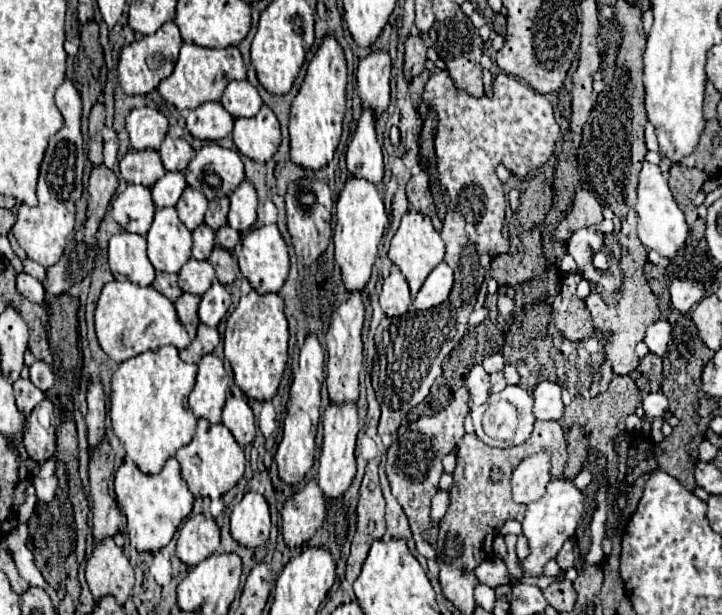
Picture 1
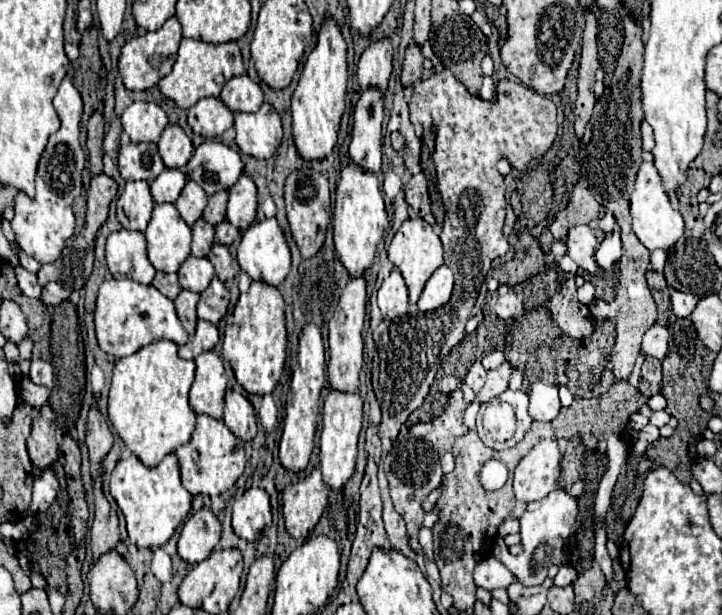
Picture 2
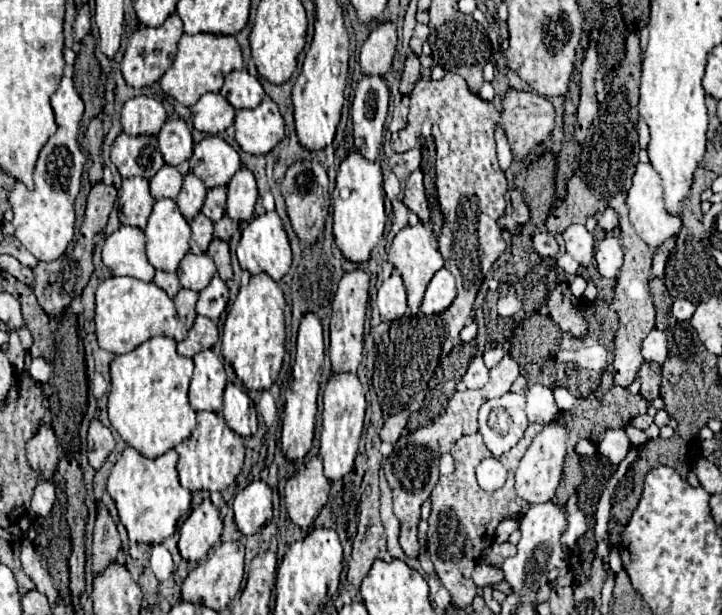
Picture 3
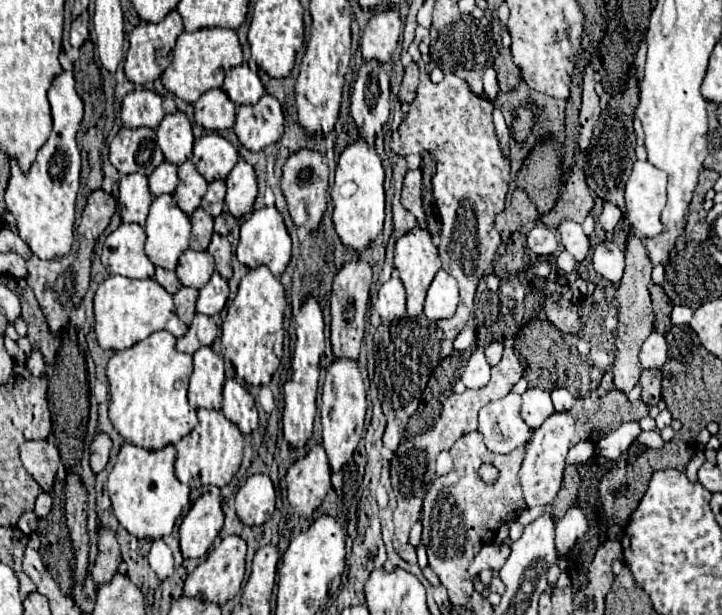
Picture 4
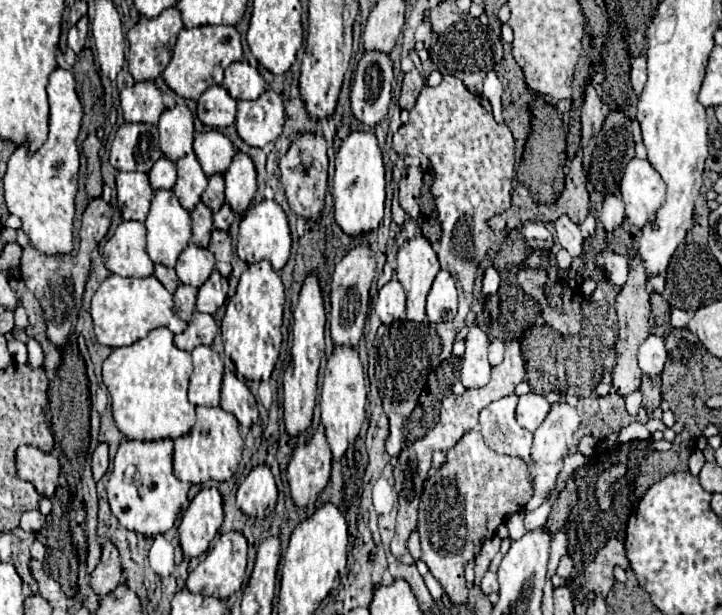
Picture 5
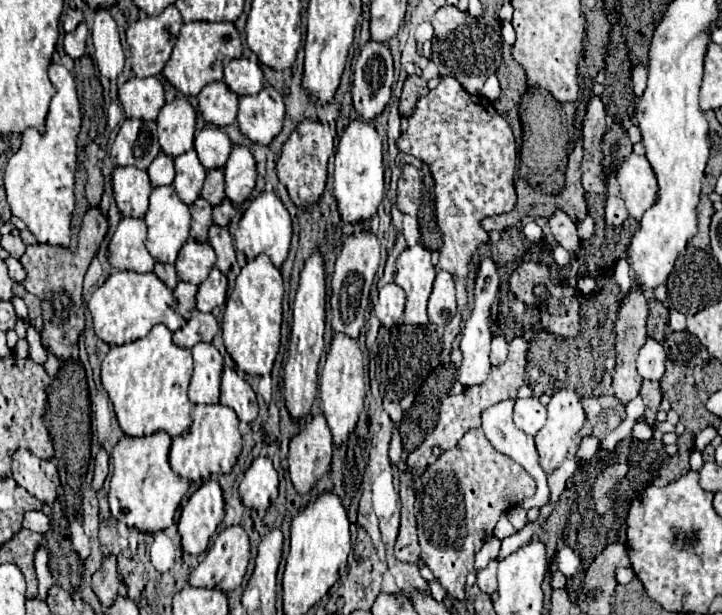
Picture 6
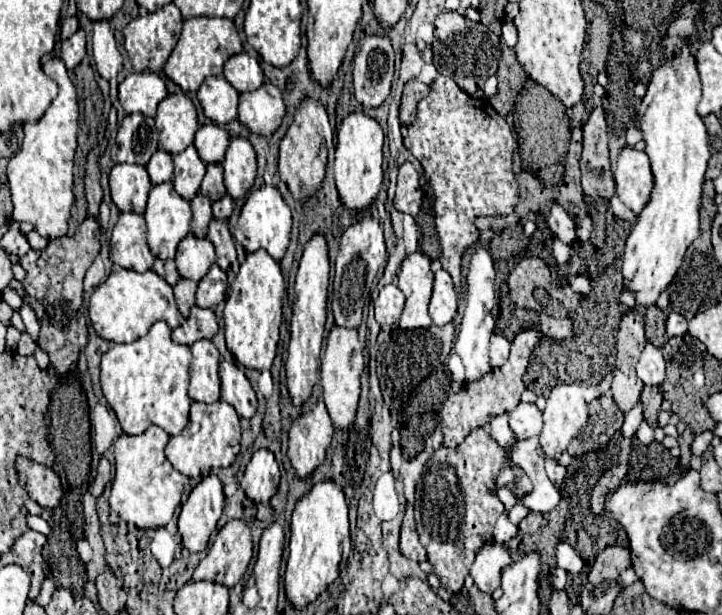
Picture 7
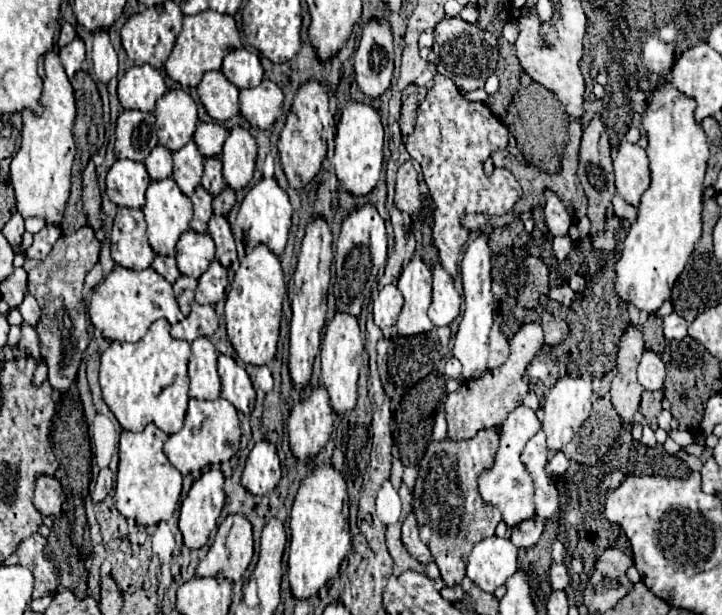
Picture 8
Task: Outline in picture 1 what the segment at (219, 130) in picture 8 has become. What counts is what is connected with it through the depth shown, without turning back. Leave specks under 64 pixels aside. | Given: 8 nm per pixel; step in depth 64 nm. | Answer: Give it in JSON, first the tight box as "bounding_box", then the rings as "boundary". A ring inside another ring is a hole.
{"bounding_box":[186,142,244,200],"boundary":[[[216,142],[204,144],[186,168],[186,182],[200,190],[208,200],[228,196],[244,180],[240,154]]]}

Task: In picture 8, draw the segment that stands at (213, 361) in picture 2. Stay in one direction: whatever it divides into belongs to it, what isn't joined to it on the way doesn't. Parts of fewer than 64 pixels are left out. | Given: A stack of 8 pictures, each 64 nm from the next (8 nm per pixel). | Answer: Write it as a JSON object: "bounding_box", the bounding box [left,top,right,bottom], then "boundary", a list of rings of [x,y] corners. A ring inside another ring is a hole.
{"bounding_box":[188,338,220,400],"boundary":[[[196,338],[192,342],[192,356],[188,362],[190,398],[216,400],[220,396],[220,376],[216,370],[218,352],[210,338]]]}

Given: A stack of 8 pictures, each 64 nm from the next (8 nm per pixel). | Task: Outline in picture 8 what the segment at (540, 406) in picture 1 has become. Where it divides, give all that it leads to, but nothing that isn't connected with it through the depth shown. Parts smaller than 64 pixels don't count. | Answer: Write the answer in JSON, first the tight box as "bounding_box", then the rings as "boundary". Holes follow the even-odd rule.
{"bounding_box":[478,406,542,528],"boundary":[[[518,406],[516,410],[512,410],[506,418],[506,422],[500,428],[500,446],[498,452],[494,456],[494,464],[492,468],[484,470],[478,476],[478,492],[482,496],[482,500],[486,504],[492,504],[500,510],[502,520],[514,528],[524,520],[530,520],[536,516],[536,506],[534,506],[534,480],[530,476],[530,472],[524,468],[524,462],[520,460],[520,452],[524,450],[524,444],[542,428],[542,424],[538,422],[536,414],[526,408],[526,406]]]}

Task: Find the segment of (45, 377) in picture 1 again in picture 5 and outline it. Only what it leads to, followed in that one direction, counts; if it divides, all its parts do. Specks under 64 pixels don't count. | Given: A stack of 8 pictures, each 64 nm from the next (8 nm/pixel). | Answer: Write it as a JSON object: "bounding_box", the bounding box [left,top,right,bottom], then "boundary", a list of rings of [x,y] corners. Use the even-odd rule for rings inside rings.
{"bounding_box":[28,338,44,366],"boundary":[[[34,338],[28,340],[28,362],[30,362],[30,366],[42,366],[42,362],[44,362],[42,346]]]}

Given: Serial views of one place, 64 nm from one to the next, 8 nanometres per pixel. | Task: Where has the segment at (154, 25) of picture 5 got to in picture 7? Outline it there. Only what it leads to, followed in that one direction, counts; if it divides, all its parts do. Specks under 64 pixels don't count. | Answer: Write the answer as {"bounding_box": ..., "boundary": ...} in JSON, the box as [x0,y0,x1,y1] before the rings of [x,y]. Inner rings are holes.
{"bounding_box":[124,2,182,72],"boundary":[[[170,2],[162,8],[158,8],[156,12],[146,12],[142,16],[136,16],[124,30],[124,48],[132,60],[132,66],[134,70],[144,70],[144,68],[150,68],[152,72],[160,72],[170,56],[170,52],[174,50],[176,42],[178,42],[178,36],[180,36],[180,30],[182,30],[182,14],[180,10]]]}

